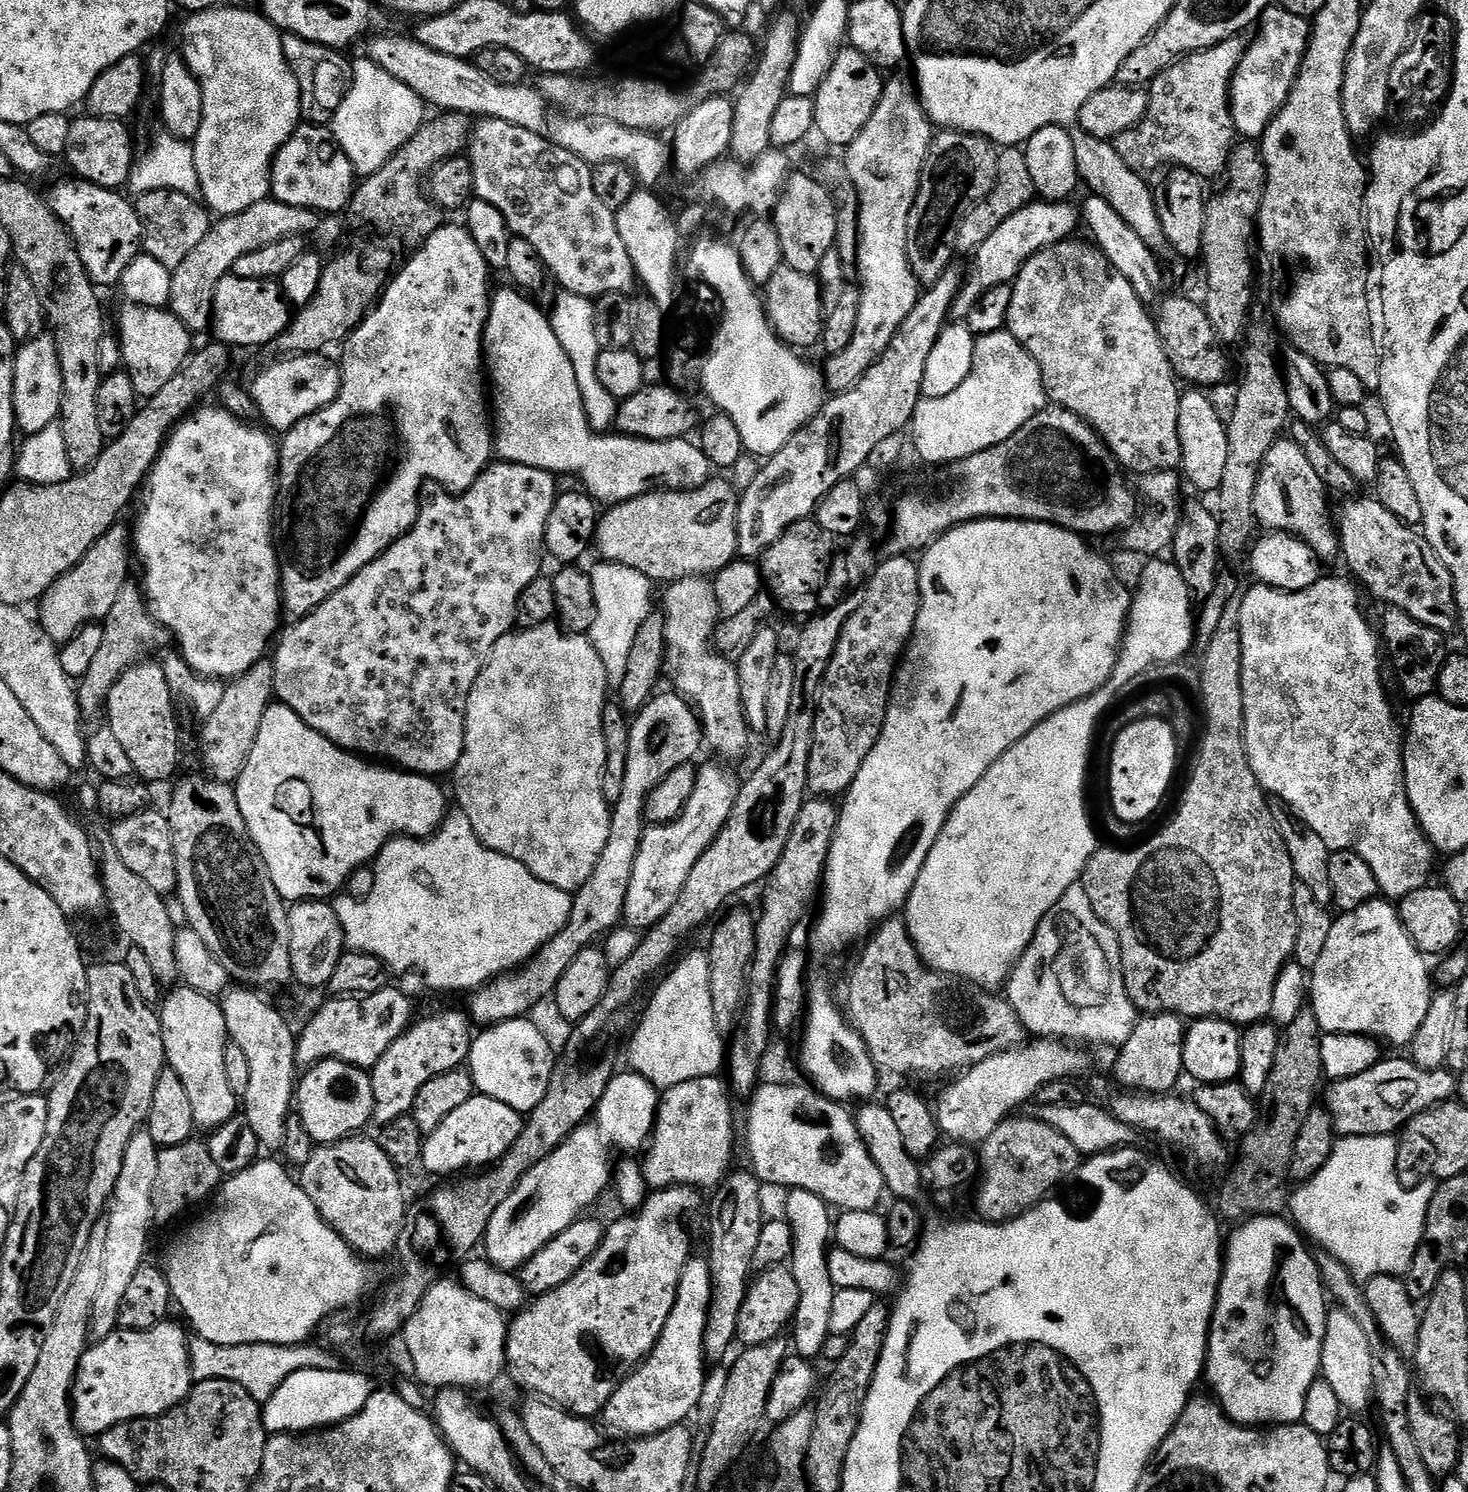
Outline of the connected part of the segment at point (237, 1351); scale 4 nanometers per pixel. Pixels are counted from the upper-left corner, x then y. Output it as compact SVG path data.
M196 1338L189 1343L188 1353L192 1363L192 1379L225 1380L226 1382L238 1382L255 1400L261 1402L269 1400L290 1378L290 1374L298 1374L298 1370L307 1368L330 1368L334 1360L327 1352L329 1349L315 1348L315 1343L303 1344L239 1344L238 1346L218 1346L214 1342Z

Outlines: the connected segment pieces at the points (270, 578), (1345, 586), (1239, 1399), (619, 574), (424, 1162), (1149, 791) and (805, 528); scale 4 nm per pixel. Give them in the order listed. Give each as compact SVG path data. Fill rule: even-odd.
M215 406L216 408L204 407L197 407L191 414L185 416L172 429L168 439L164 441L164 448L160 452L160 457L156 459L156 465L152 467L152 471L149 472L148 479L144 481L142 491L139 493L138 505L140 504L140 513L136 516L136 529L134 527L131 529L130 540L134 545L135 559L137 556L140 559L141 566L144 567L142 591L152 616L163 628L168 629L174 644L176 640L177 645L175 644L175 647L180 655L190 662L190 666L195 672L203 676L211 676L212 679L221 682L231 682L237 676L245 676L251 668L256 667L261 660L269 655L270 649L281 631L282 585L280 582L280 557L274 539L276 478L280 463L280 449L277 437L271 431L265 430L263 427L260 427L261 429L252 428L256 426L253 426L247 420L240 420L234 414L230 414L223 406Z
M1321 578L1314 586L1310 586L1301 592L1283 592L1277 588L1267 588L1262 583L1257 583L1256 588L1252 588L1248 593L1243 593L1240 601L1240 617L1242 618L1242 690L1244 691L1244 745L1248 751L1248 761L1254 770L1254 774L1258 778L1258 782L1268 793L1269 797L1282 801L1283 804L1289 804L1293 812L1302 821L1306 822L1306 826L1310 826L1310 830L1314 830L1314 834L1318 834L1318 838L1322 838L1322 842L1326 842L1326 846L1332 852L1353 852L1358 854L1358 858L1366 858L1366 863L1370 866L1370 870L1374 870L1374 878L1378 878L1378 886L1381 893L1389 901L1399 902L1404 897L1414 894L1414 890L1429 887L1432 876L1432 863L1438 859L1437 853L1434 851L1431 842L1424 836L1424 832L1420 829L1420 824L1416 821L1414 810L1408 801L1406 794L1406 786L1404 785L1404 736L1402 735L1402 724L1396 721L1396 716L1392 713L1392 704L1388 701L1388 692L1384 689L1384 676L1380 673L1380 652L1382 656L1382 640L1372 629L1370 621L1364 617L1364 612L1360 609L1360 596L1356 593L1357 585L1351 579L1348 580L1328 580Z
M1283 1215L1255 1216L1252 1220L1243 1221L1232 1237L1226 1240L1226 1255L1222 1260L1220 1293L1216 1299L1216 1309L1212 1315L1212 1325L1208 1331L1208 1359L1206 1361L1206 1384L1212 1387L1211 1395L1217 1404L1235 1424L1245 1426L1279 1426L1303 1421L1306 1394L1312 1383L1321 1375L1320 1359L1322 1346L1326 1338L1326 1322L1330 1311L1326 1299L1324 1284L1320 1281L1320 1271L1316 1265L1315 1255L1304 1245L1305 1237Z
M613 563L609 568L612 569L608 572L608 581L602 584L603 592L596 597L598 618L596 619L594 643L598 654L607 662L609 681L618 686L622 682L624 673L623 659L630 654L632 645L630 634L635 634L640 629L650 611L650 605L648 605L650 581L638 570L627 568L625 564Z
M474 1094L470 1102L452 1111L440 1123L438 1130L425 1135L420 1164L432 1176L452 1176L466 1168L480 1170L485 1166L495 1165L510 1150L510 1146L518 1142L525 1123L521 1112L506 1106L506 1102Z
M1133 720L1123 726L1112 744L1112 757L1108 760L1108 796L1112 799L1113 814L1122 823L1140 824L1159 810L1172 784L1178 745L1167 720Z
M813 517L800 519L788 527L772 547L760 558L761 573L770 576L767 589L774 597L777 607L804 616L815 615L822 604L823 587L834 559L835 537L822 529Z

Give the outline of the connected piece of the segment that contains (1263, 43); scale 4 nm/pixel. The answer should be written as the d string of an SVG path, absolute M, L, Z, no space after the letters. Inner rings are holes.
M1273 6L1260 15L1255 32L1256 37L1251 37L1248 48L1244 51L1228 95L1236 131L1248 142L1259 141L1275 118L1276 111L1286 102L1289 86L1298 78L1308 49L1310 24L1303 16Z

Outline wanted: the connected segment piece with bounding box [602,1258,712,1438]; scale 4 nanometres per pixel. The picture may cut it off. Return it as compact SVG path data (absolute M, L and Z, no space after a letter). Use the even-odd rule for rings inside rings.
M689 1258L682 1270L682 1278L678 1282L678 1294L674 1302L674 1310L670 1310L670 1318L666 1318L666 1326L654 1346L651 1356L647 1356L637 1368L628 1375L614 1390L610 1402L603 1410L602 1420L621 1428L621 1433L632 1438L653 1436L675 1424L683 1424L688 1415L696 1408L696 1403L704 1396L704 1334L706 1318L712 1293L712 1275L707 1259Z

